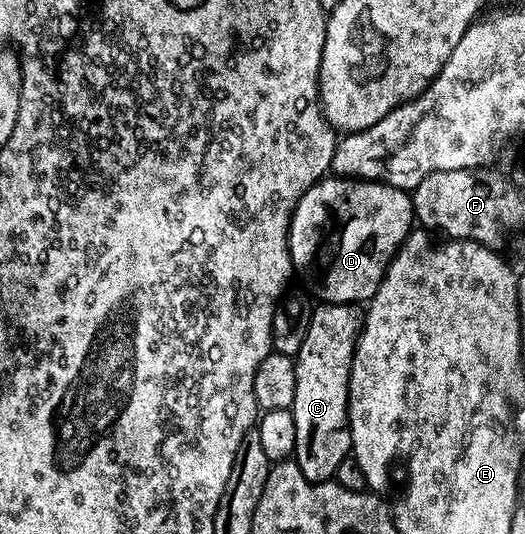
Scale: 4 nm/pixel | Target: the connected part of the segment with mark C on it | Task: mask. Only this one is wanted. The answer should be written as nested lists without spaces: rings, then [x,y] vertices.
[[[321,304],[309,321],[303,348],[295,356],[295,448],[293,454],[307,480],[327,482],[339,464],[350,457],[353,441],[349,431],[349,377],[357,347],[353,321],[358,311],[349,304]]]

